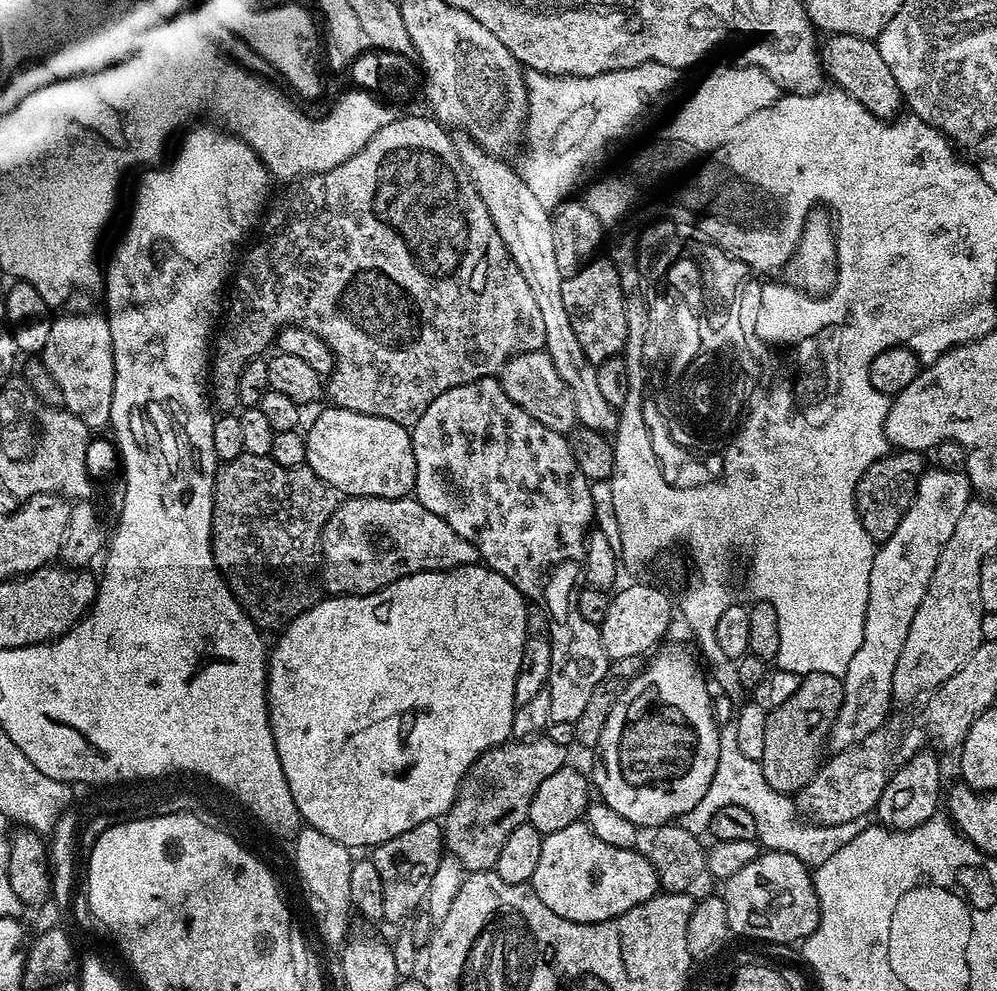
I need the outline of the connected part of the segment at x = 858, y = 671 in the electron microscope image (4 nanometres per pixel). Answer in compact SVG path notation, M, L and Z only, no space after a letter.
M935 470L924 481L919 481L918 491L912 501L912 508L900 519L894 534L886 538L874 554L874 562L870 566L870 594L866 602L866 622L864 623L864 641L858 646L858 654L850 658L850 666L842 677L844 697L842 706L828 731L827 747L832 752L846 750L851 744L857 744L874 734L885 725L884 715L888 712L888 704L893 703L892 683L894 682L894 666L898 666L898 654L902 654L902 642L906 642L906 634L910 634L910 622L914 622L914 610L918 610L918 602L926 594L926 586L934 574L934 566L938 566L940 551L946 546L950 534L954 534L954 526L958 526L958 518L962 507L960 488L956 485L955 475Z

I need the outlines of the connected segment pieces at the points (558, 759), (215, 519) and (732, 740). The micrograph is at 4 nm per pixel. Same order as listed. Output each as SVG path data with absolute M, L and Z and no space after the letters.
M544 734L537 735L535 738L516 738L483 752L468 767L468 773L465 774L459 788L456 789L456 797L452 805L442 817L444 846L447 855L454 857L464 867L465 873L495 869L498 853L502 850L502 845L506 842L510 830L514 830L514 826L527 821L530 802L538 786L542 786L542 782L550 778L550 774L554 774L559 768L569 763L568 753L570 752L567 747L548 740Z
M243 455L234 458L234 462L229 464L221 464L214 474L214 486L212 487L212 553L214 554L214 562L218 571L224 575L225 582L228 583L228 589L234 594L234 598L242 606L242 610L247 616L254 621L256 627L261 630L267 628L279 629L281 625L286 625L293 620L300 612L304 612L307 608L311 608L318 599L318 580L314 573L318 568L318 545L320 543L320 531L328 519L324 513L330 501L329 489L325 488L322 482L318 482L318 478L314 478L314 474L310 474L310 470L303 464L298 466L278 466L278 462L270 462L270 458L266 456L250 456Z
M733 720L723 724L719 729L719 756L714 778L711 779L710 786L707 787L701 801L692 810L680 816L678 821L680 828L695 836L702 836L707 833L710 818L715 811L724 806L745 807L746 810L750 810L750 814L753 814L756 840L763 849L794 854L809 868L815 868L870 826L868 816L854 818L853 821L842 822L835 826L811 824L803 820L796 808L795 799L789 793L774 790L766 780L766 776L762 774L759 761L747 758L739 749L736 722Z

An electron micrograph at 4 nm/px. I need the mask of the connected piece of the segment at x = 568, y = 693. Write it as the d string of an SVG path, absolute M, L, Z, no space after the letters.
M492 374L475 376L442 390L418 418L411 420L407 429L412 459L411 491L416 499L470 541L480 551L481 561L491 561L488 559L492 548L508 548L508 552L500 556L498 571L511 584L519 585L525 597L535 597L532 596L535 592L544 595L542 603L548 611L547 637L552 641L547 684L550 718L554 723L576 723L610 663L598 625L582 618L576 601L576 579L579 581L584 574L586 533L593 527L592 520L600 516L597 481L591 480L586 470L578 466L574 450L570 450L567 431L518 406Z

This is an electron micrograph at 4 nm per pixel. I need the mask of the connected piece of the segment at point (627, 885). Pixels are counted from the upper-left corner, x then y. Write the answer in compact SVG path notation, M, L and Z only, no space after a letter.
M577 822L566 826L562 830L554 830L542 842L542 855L538 857L538 866L534 870L530 881L531 888L562 918L579 924L597 924L602 920L609 920L621 916L626 910L646 902L651 896L656 895L660 888L660 879L652 861L643 851L636 848L619 848L610 846L610 842L602 842L591 832L587 824Z

